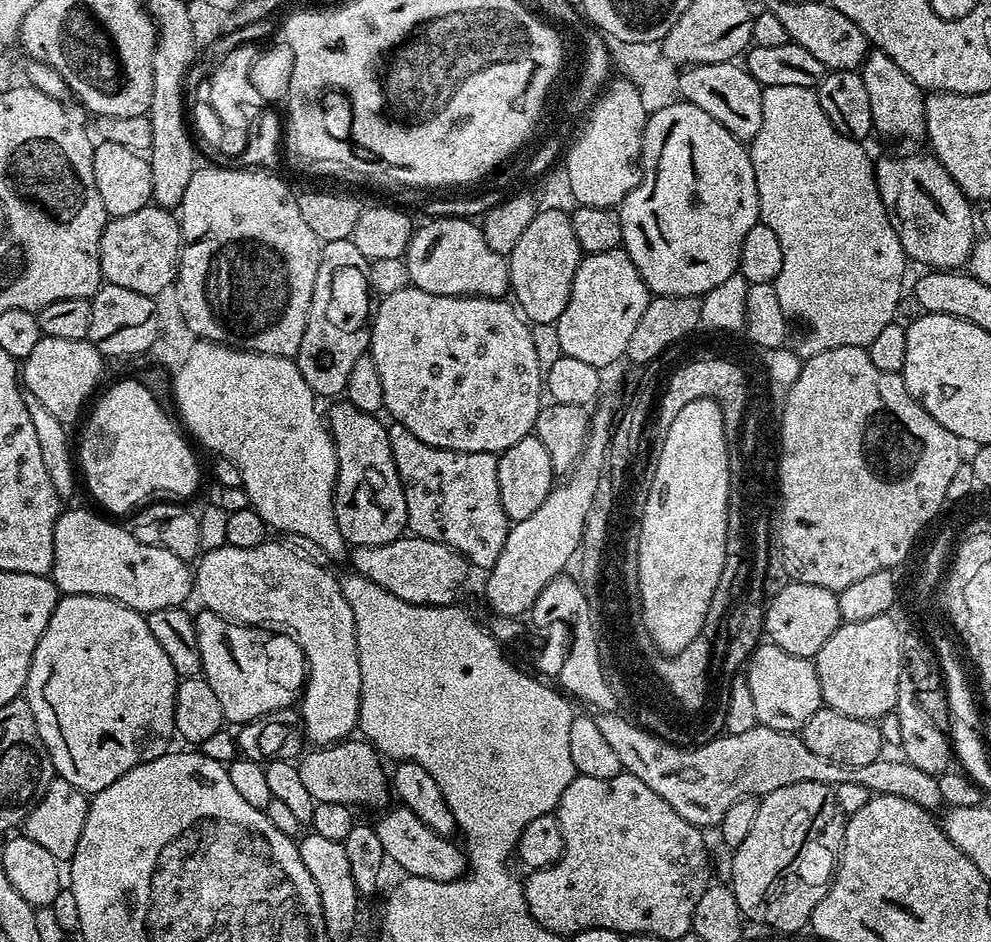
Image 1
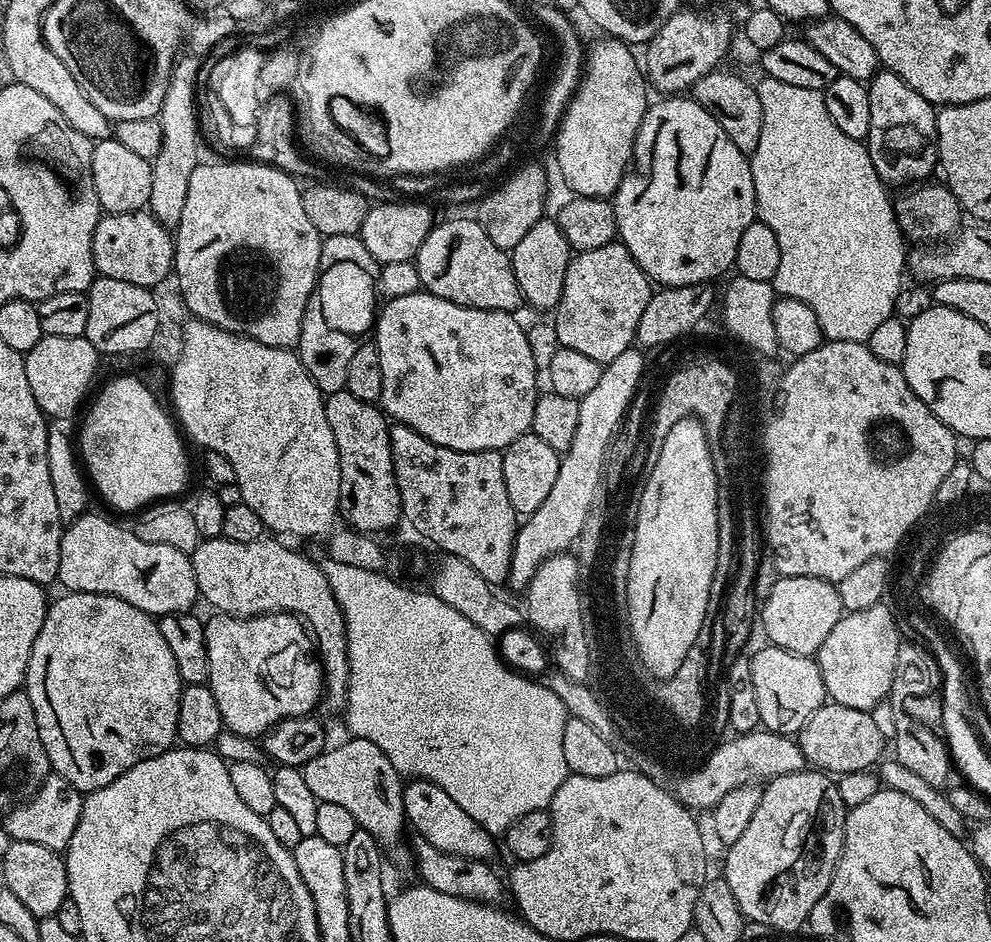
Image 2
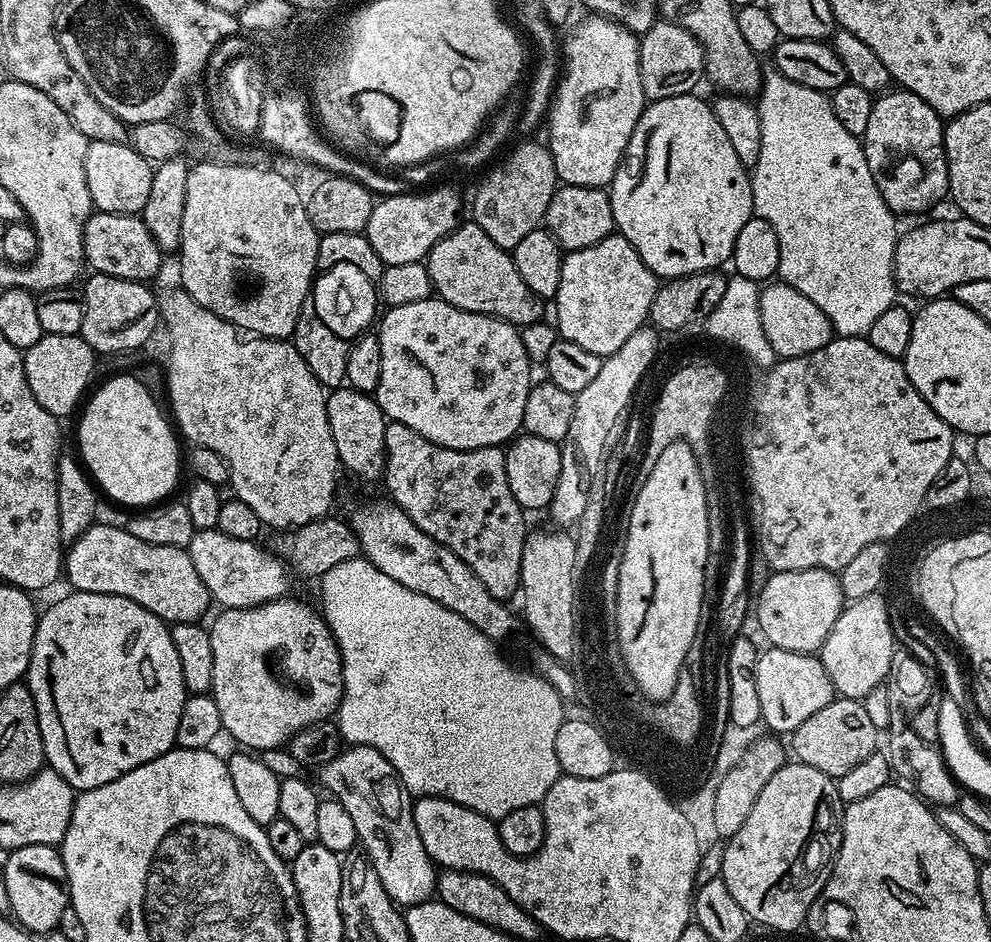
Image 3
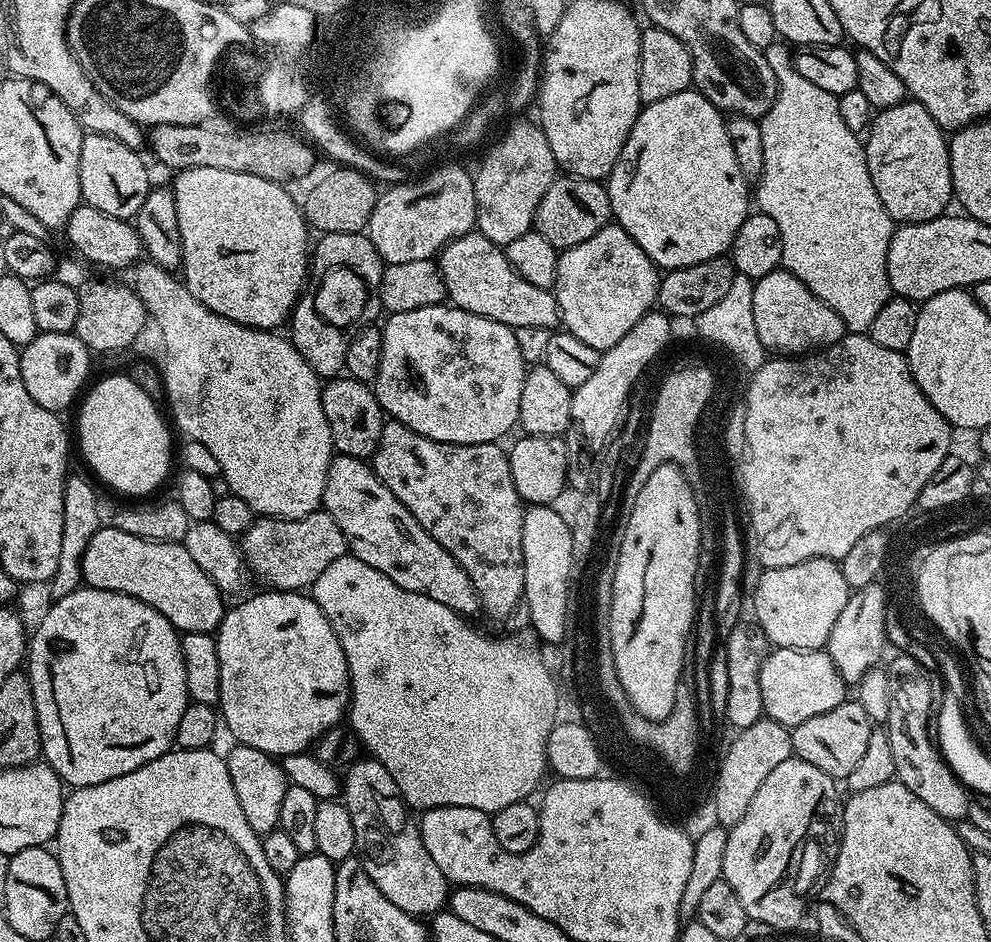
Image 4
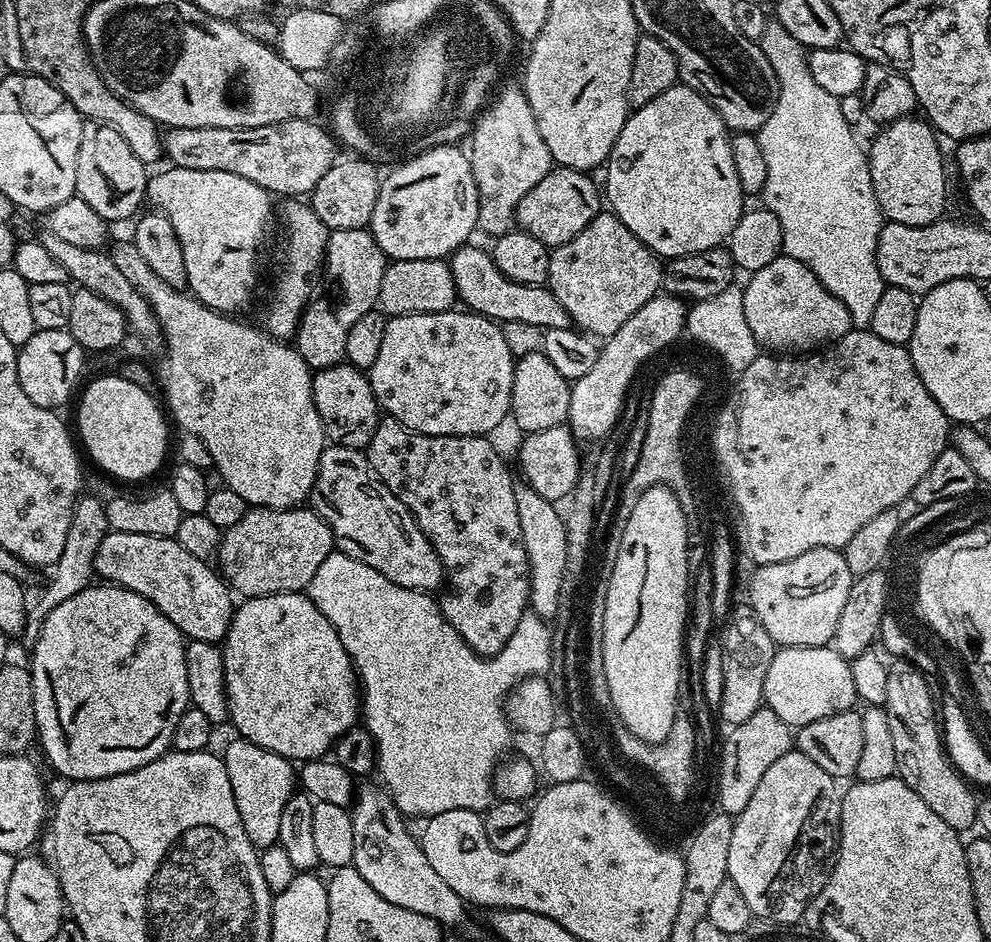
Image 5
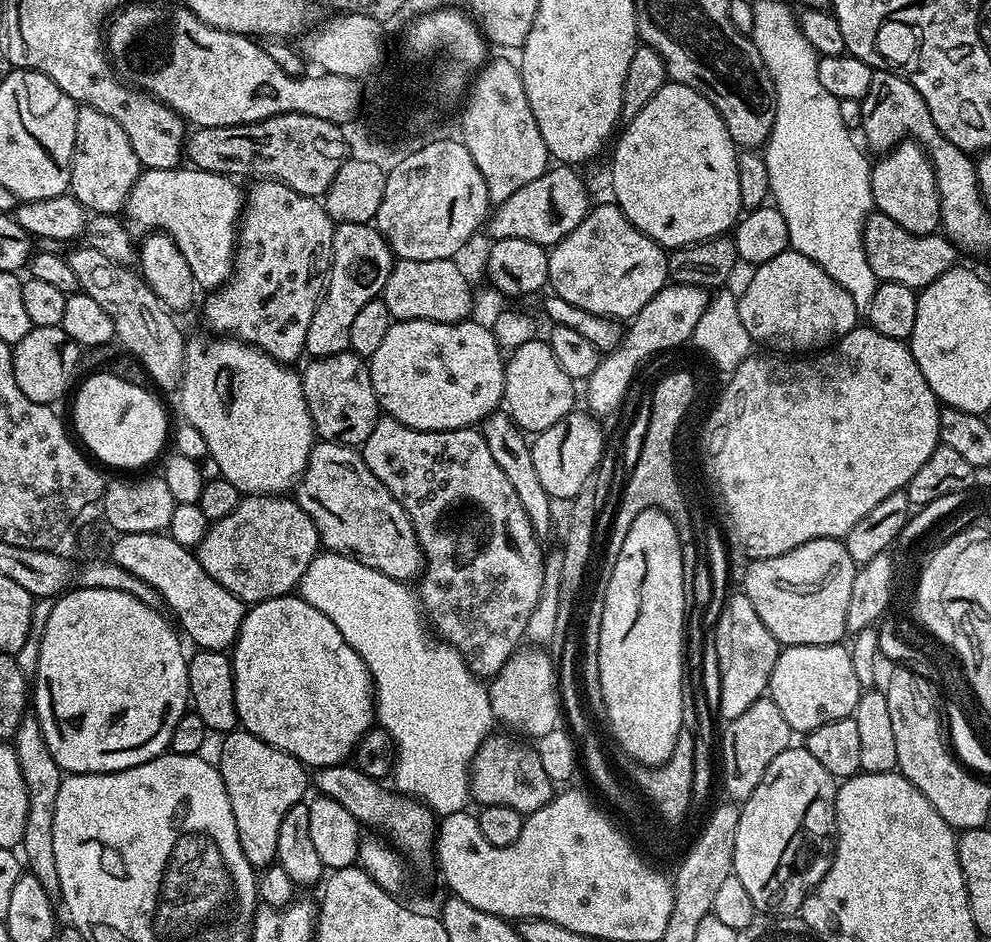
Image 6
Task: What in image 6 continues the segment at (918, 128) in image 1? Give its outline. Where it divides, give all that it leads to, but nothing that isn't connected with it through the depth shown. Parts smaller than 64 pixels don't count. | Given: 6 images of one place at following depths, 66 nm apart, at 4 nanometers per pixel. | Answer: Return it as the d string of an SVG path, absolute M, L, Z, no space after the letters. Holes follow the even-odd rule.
M904 150L892 156L881 168L884 169L874 176L874 200L880 203L877 204L879 211L890 214L906 234L931 237L936 232L936 186L924 157L916 150Z

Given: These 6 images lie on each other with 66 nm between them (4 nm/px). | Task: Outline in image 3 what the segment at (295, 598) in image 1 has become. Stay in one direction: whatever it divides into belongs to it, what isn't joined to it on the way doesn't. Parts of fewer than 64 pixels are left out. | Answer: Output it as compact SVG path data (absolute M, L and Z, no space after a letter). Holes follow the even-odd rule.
M214 527L199 529L194 538L190 538L186 551L190 562L194 562L194 570L198 570L198 578L202 578L209 597L215 603L217 600L221 609L253 608L289 595L288 565L269 549L268 553L260 546L254 540L230 538L230 534L222 534Z

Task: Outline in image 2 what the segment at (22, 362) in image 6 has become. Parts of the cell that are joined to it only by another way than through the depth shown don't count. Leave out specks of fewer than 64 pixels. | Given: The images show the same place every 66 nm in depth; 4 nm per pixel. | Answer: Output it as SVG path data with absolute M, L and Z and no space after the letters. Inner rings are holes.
M44 335L38 346L26 353L26 382L30 382L30 390L45 417L55 421L54 419L64 420L75 414L76 407L83 402L84 395L96 376L96 359L96 347L84 336L54 338Z

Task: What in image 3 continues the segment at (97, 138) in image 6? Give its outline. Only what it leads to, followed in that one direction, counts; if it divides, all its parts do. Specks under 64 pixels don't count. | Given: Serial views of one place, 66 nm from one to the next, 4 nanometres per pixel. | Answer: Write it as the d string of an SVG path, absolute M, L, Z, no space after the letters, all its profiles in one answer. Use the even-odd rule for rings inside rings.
M91 141L86 150L86 186L90 186L92 207L97 212L135 216L149 197L153 165L132 149L131 143Z

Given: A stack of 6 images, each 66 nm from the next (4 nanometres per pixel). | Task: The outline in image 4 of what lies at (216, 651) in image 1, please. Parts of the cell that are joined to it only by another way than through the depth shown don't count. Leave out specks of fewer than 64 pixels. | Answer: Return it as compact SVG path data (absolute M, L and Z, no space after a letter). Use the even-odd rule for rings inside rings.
M263 590L257 596L241 602L237 608L229 607L225 611L219 628L214 635L218 646L218 662L220 663L220 702L218 705L219 715L222 717L222 724L228 727L228 732L233 736L236 744L245 744L254 750L262 750L267 756L283 758L290 754L307 752L319 741L320 737L331 728L337 727L345 719L350 703L350 689L352 683L348 677L348 663L346 654L342 650L342 642L338 642L338 634L334 634L334 626L322 614L311 595L299 592L277 592L275 590Z

